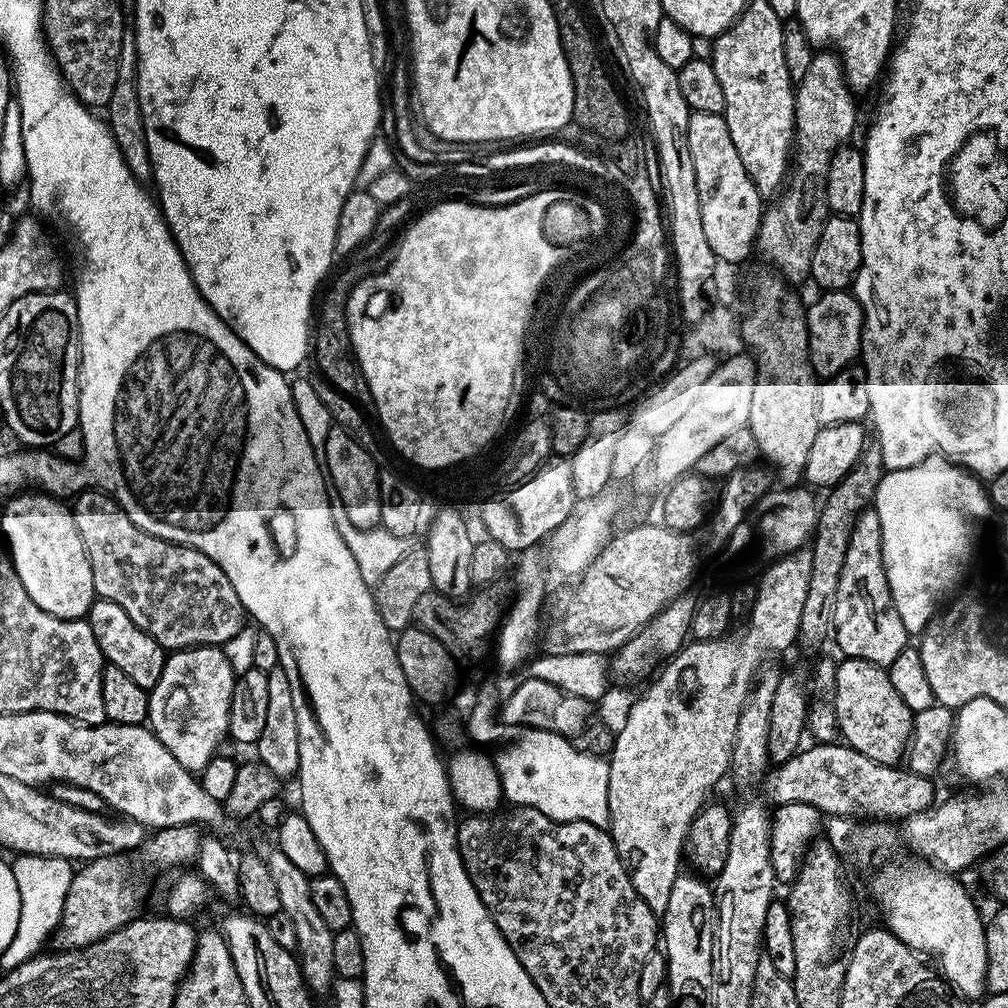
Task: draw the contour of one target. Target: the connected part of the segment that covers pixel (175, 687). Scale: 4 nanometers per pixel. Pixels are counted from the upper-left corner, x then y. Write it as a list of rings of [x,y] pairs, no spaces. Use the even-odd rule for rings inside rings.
[[[201,646],[199,648],[181,648],[173,651],[165,659],[164,669],[158,678],[158,682],[151,688],[148,694],[148,724],[151,731],[178,758],[178,762],[185,770],[193,774],[199,774],[212,757],[217,755],[218,749],[225,743],[228,736],[228,719],[232,713],[232,695],[236,689],[237,673],[232,673],[232,664],[228,661],[225,649],[220,646]],[[180,684],[186,686],[190,692],[192,706],[184,706],[184,700],[180,700]],[[166,718],[184,718],[184,736],[186,744],[174,744],[174,734],[180,734],[176,730],[170,730],[174,726],[164,726]],[[196,726],[214,726],[214,746],[210,748],[196,748]]]

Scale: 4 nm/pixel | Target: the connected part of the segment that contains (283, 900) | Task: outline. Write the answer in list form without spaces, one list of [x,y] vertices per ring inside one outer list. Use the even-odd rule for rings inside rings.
[[[279,846],[272,848],[272,853],[267,853],[268,869],[276,880],[278,886],[278,898],[280,899],[280,911],[290,914],[294,922],[294,934],[296,935],[296,952],[300,961],[300,973],[304,976],[304,982],[313,993],[319,994],[333,987],[337,979],[334,970],[334,942],[332,941],[333,932],[322,922],[322,917],[318,915],[318,910],[314,910],[314,901],[310,898],[310,886],[308,885],[309,876],[286,854],[282,854]]]

